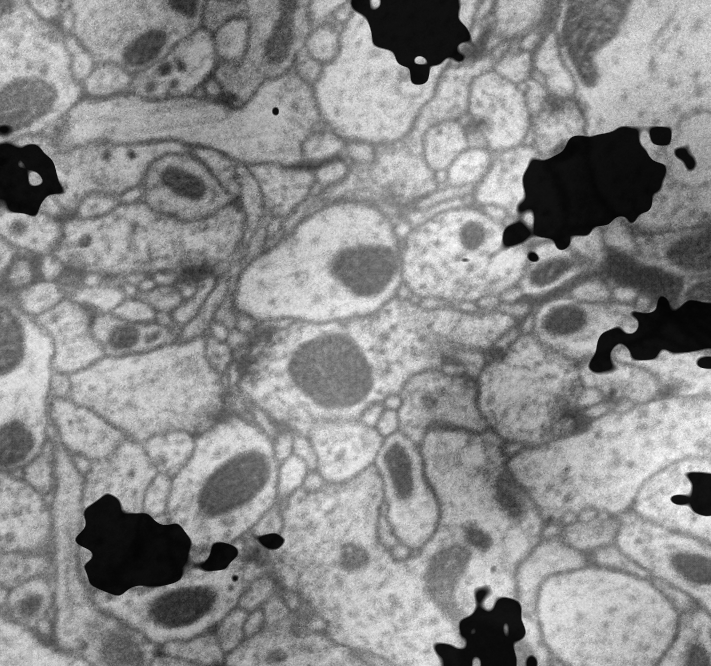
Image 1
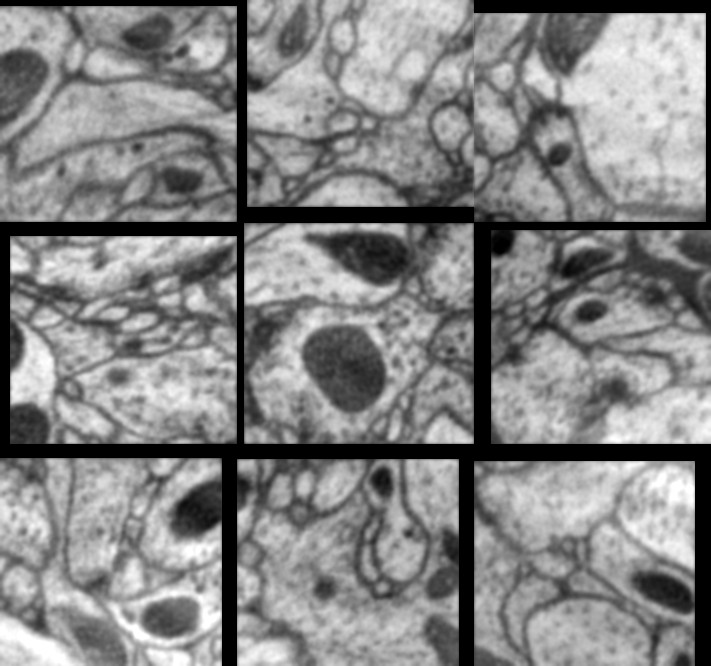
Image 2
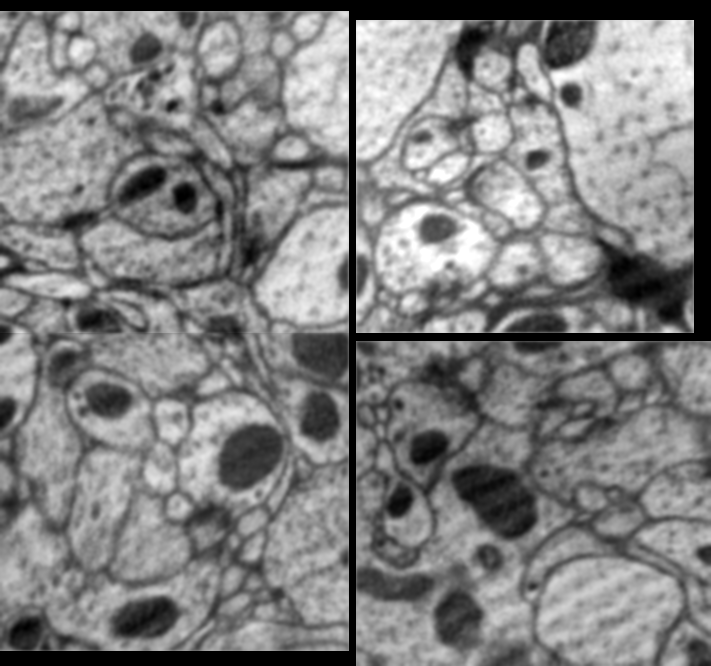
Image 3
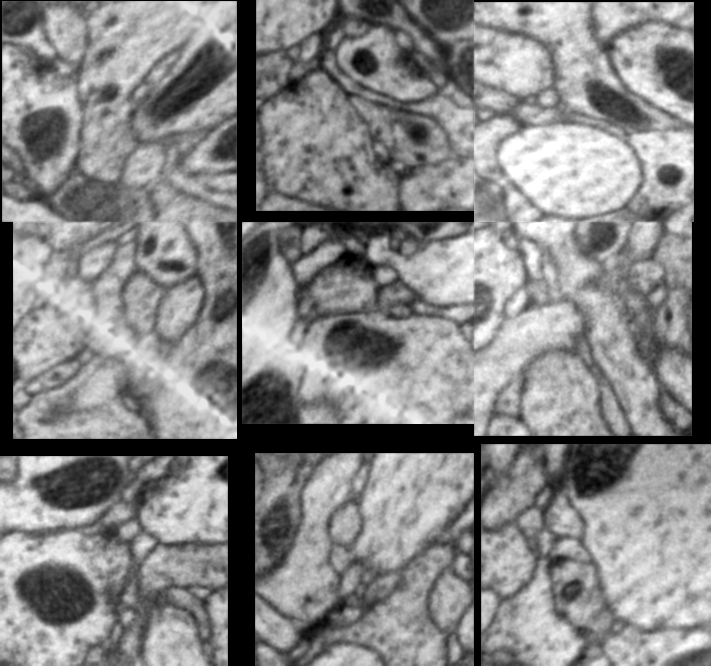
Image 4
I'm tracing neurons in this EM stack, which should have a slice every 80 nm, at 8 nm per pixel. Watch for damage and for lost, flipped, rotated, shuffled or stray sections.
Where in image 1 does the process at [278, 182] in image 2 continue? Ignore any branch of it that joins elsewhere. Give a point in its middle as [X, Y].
[251, 199]

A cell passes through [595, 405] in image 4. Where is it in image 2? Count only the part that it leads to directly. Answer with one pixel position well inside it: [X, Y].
[84, 216]

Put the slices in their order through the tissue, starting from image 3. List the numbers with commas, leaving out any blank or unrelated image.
3, 1, 2, 4

